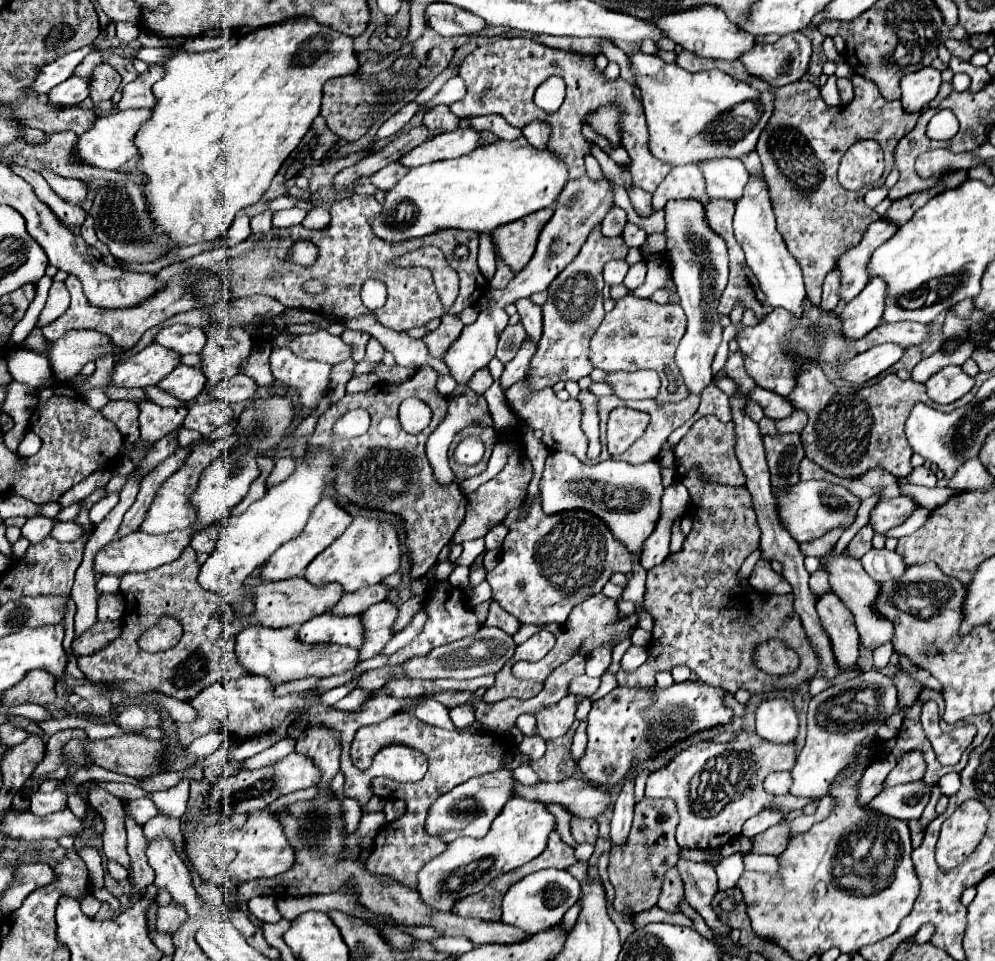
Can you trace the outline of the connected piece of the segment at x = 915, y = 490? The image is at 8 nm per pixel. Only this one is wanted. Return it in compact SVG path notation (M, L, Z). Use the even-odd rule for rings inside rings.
M909 483L900 486L900 489L901 495L906 494L912 496L920 505L922 505L922 507L927 507L930 509L941 506L949 498L960 493L960 491L952 490L946 487L927 488L925 486Z

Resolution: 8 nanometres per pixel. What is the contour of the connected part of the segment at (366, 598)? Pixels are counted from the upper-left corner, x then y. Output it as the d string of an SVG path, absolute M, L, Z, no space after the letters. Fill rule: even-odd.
M377 583L377 585L371 585L371 587L363 587L355 593L345 593L339 599L339 603L331 609L331 613L335 613L335 615L361 615L371 605L385 601L391 591L393 589L387 587L385 583Z

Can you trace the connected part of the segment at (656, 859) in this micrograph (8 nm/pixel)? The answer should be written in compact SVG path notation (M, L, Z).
M643 797L635 805L635 817L629 831L629 837L623 845L613 845L609 851L609 883L615 889L613 907L627 915L635 917L641 911L657 905L663 887L663 875L677 865L679 845L675 841L675 827L679 823L679 813L673 799L647 799Z

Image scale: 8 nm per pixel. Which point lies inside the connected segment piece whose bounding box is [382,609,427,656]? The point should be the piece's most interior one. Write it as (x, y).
(411, 631)

